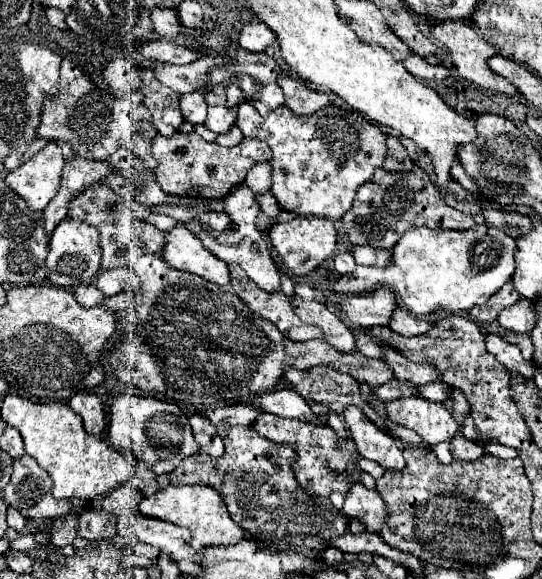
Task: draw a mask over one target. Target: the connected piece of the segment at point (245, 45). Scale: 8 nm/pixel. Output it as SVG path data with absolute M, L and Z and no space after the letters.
M251 20L239 34L239 46L247 52L267 52L275 44L275 34L259 20Z

